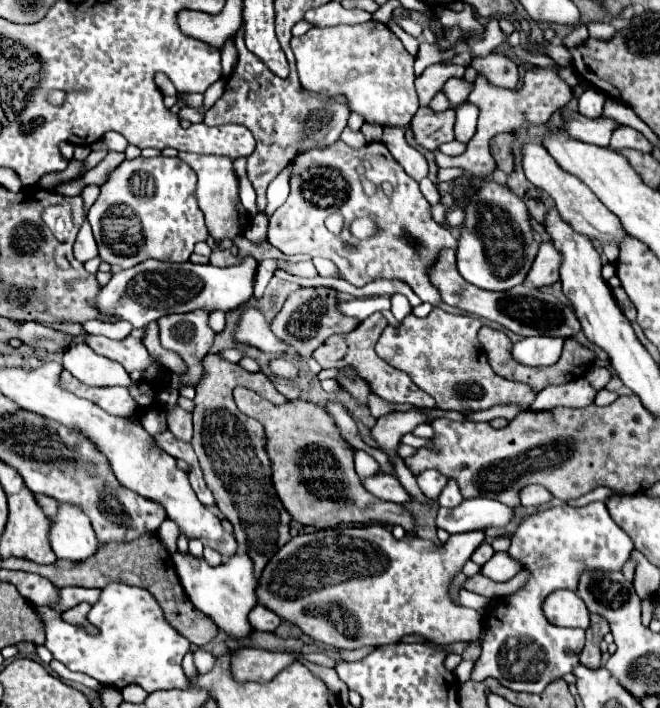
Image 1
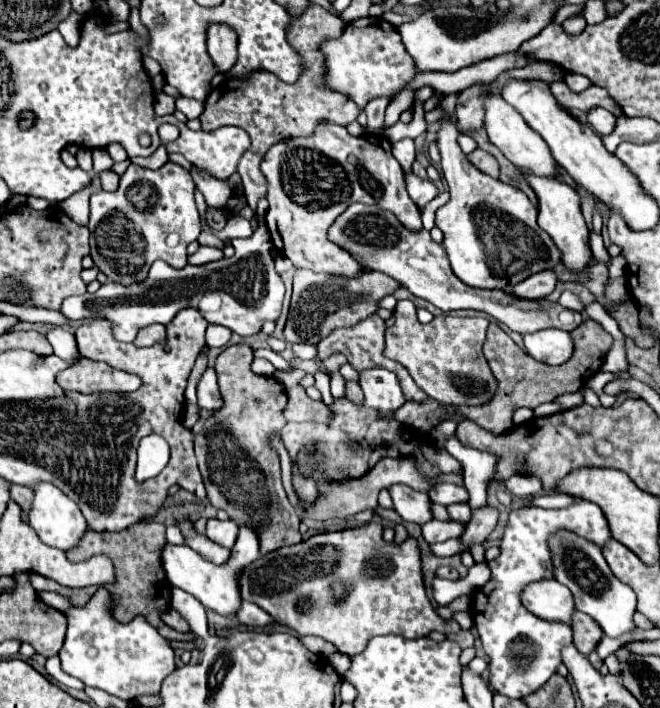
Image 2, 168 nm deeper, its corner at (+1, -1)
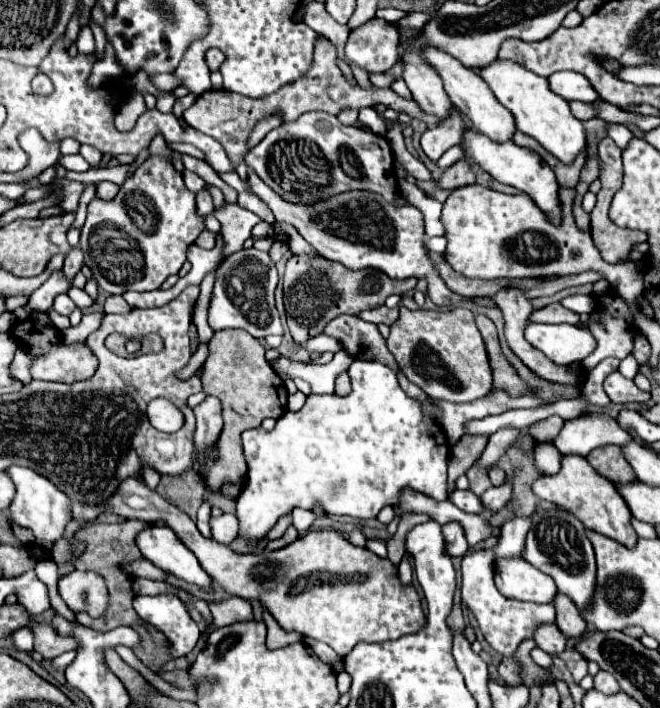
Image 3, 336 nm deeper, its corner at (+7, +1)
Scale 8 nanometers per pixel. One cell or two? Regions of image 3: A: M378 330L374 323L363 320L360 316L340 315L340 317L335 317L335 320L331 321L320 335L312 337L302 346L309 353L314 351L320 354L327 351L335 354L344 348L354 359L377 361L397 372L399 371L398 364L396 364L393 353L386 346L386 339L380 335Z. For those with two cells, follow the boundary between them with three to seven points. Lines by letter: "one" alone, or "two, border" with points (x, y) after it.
A: two, border (322, 332), (334, 336), (343, 347)

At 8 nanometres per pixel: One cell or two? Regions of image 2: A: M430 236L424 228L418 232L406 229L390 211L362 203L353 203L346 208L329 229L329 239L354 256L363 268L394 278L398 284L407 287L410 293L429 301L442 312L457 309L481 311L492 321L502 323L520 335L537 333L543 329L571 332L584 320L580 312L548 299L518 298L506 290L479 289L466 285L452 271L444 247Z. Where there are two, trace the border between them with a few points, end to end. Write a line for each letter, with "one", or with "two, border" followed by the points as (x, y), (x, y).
A: one

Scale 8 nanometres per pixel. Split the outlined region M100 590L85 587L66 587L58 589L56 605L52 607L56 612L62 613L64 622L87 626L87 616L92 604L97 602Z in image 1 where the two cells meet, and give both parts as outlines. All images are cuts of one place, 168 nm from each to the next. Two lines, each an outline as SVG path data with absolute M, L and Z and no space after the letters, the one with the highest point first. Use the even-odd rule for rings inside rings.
M66 587L58 589L58 599L56 605L52 607L53 610L60 613L65 613L75 608L78 604L88 603L95 604L99 598L100 590L95 588L85 587Z
M81 603L71 608L68 612L62 613L62 620L64 622L71 622L71 624L81 624L87 626L87 616L92 605L88 603Z

